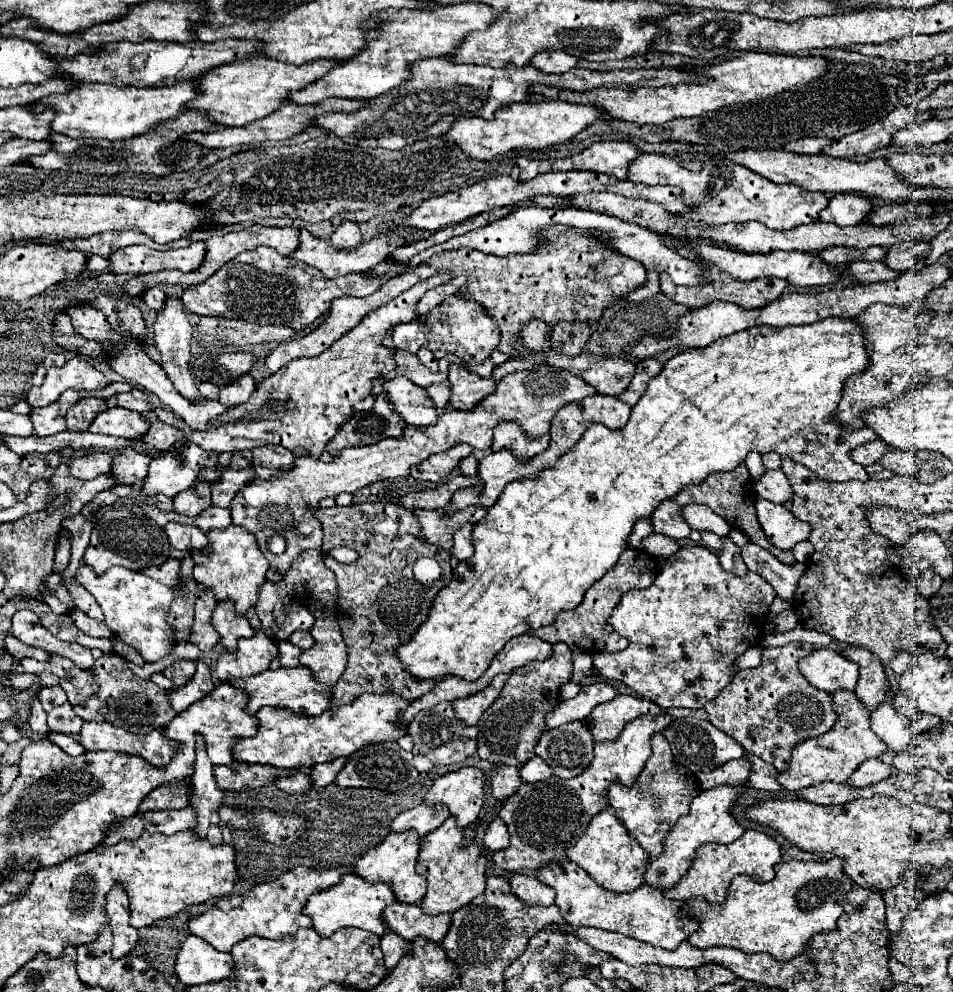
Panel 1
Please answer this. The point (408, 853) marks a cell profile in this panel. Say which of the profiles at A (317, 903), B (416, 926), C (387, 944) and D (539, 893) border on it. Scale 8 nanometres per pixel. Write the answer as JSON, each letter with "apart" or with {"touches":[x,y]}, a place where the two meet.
{"A":{"touches":[377,881]},"B":{"touches":[407,902]},"C":"apart","D":"apart"}

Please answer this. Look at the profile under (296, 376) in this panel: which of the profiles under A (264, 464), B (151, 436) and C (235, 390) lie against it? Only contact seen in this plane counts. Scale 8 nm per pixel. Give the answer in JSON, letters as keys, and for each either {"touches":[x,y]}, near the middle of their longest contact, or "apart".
{"A":{"touches":[275,443]},"B":{"touches":[171,425]},"C":{"touches":[247,400]}}

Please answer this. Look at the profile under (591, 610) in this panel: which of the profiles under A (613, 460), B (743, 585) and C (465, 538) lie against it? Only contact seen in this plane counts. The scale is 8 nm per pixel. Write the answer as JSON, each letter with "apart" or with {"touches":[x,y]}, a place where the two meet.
{"A":{"touches":[583,596]},"B":{"touches":[614,609]},"C":"apart"}

